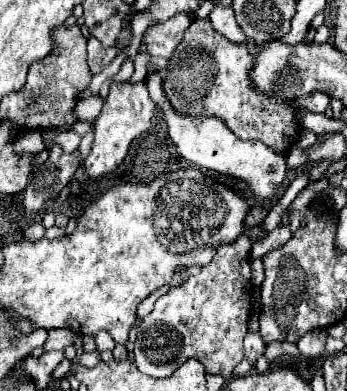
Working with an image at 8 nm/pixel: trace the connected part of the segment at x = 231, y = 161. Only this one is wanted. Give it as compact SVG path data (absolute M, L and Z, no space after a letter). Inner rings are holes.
M153 72L150 75L146 81L146 86L150 97L158 104L158 108L162 110L164 120L168 124L170 138L176 144L176 150L178 150L178 154L184 160L188 160L190 164L194 164L200 170L214 170L214 172L218 172L222 176L244 180L252 188L256 200L260 204L272 202L282 192L282 186L284 186L284 180L286 180L286 158L284 156L274 154L260 140L240 140L240 138L236 138L218 120L210 120L210 118L206 118L206 120L190 120L190 118L178 116L166 104L166 95L162 88L162 81L157 73Z

